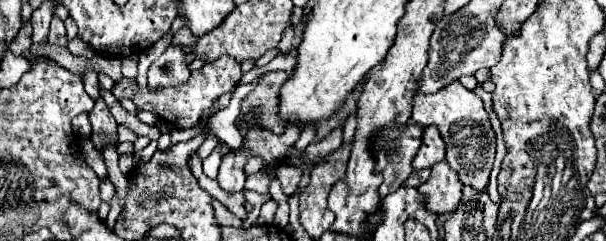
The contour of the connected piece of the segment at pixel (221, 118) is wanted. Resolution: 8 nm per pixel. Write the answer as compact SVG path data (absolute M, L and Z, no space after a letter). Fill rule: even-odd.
M257 78L255 82L251 82L251 84L239 84L239 86L233 90L233 98L231 98L229 106L227 106L225 110L219 110L219 112L211 118L211 122L209 122L209 126L207 126L207 130L209 130L213 136L217 136L221 142L225 142L229 148L243 148L243 136L241 136L241 132L235 128L235 118L237 118L237 114L239 114L241 100L255 88L255 84L257 84L258 81L259 78Z

